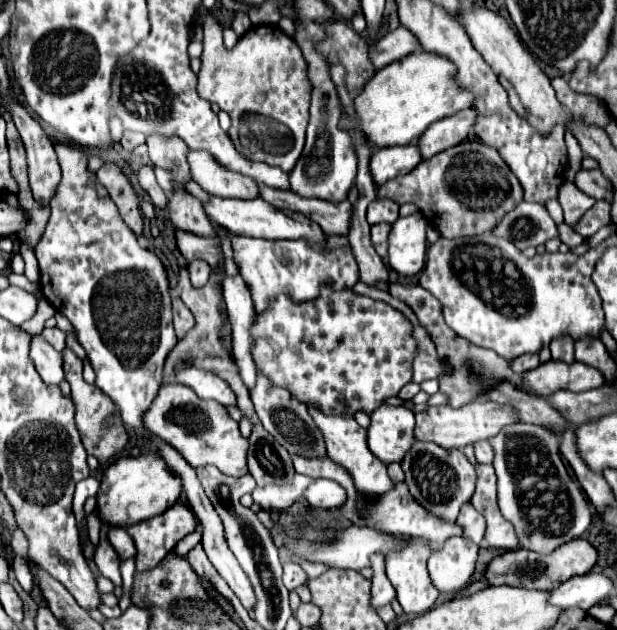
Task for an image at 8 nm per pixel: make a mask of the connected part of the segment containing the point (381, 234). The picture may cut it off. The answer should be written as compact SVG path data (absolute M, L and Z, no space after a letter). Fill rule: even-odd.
M374 224L372 226L372 244L374 244L374 248L376 248L380 258L386 258L388 230L390 230L390 224Z

